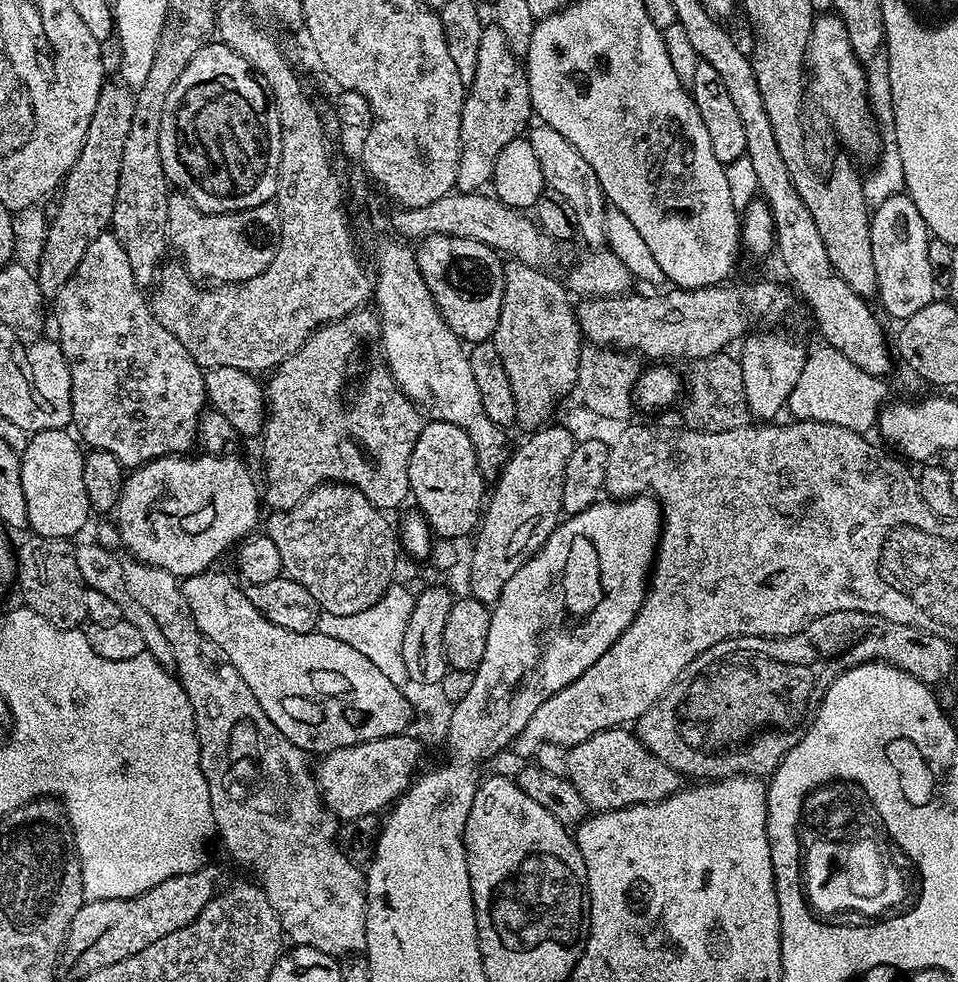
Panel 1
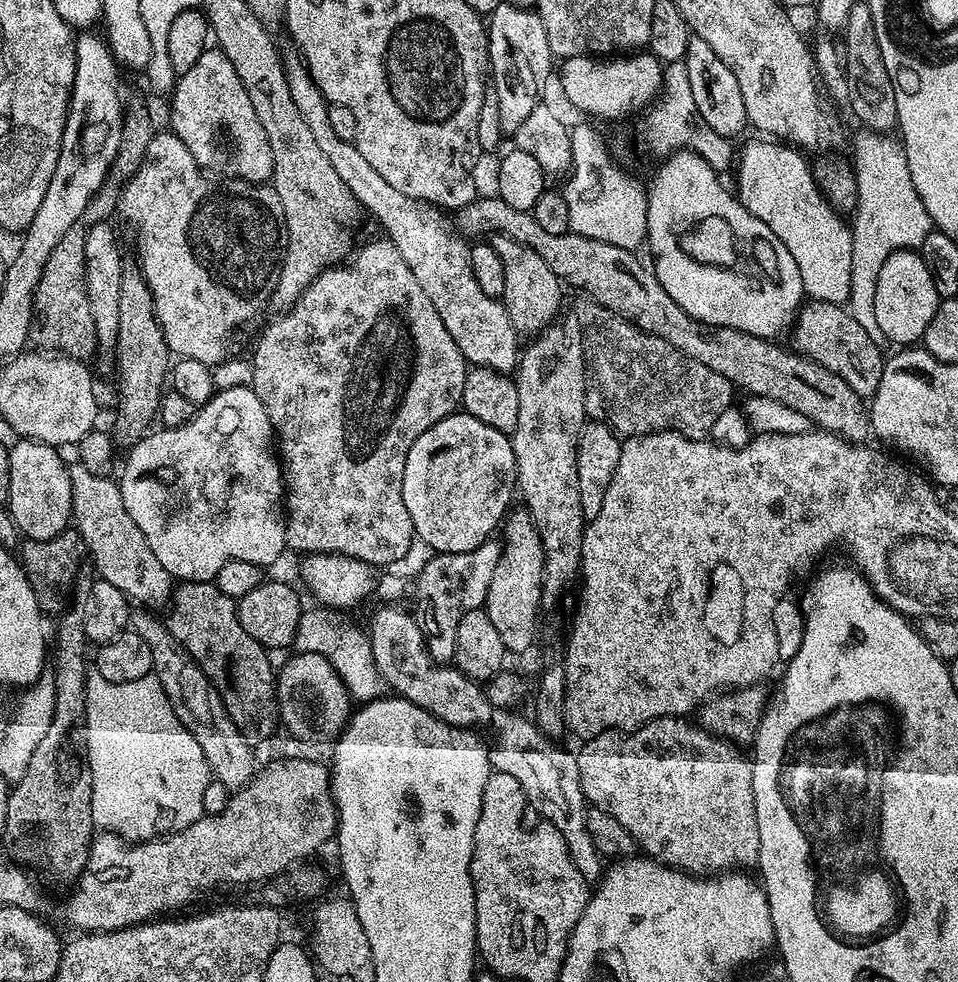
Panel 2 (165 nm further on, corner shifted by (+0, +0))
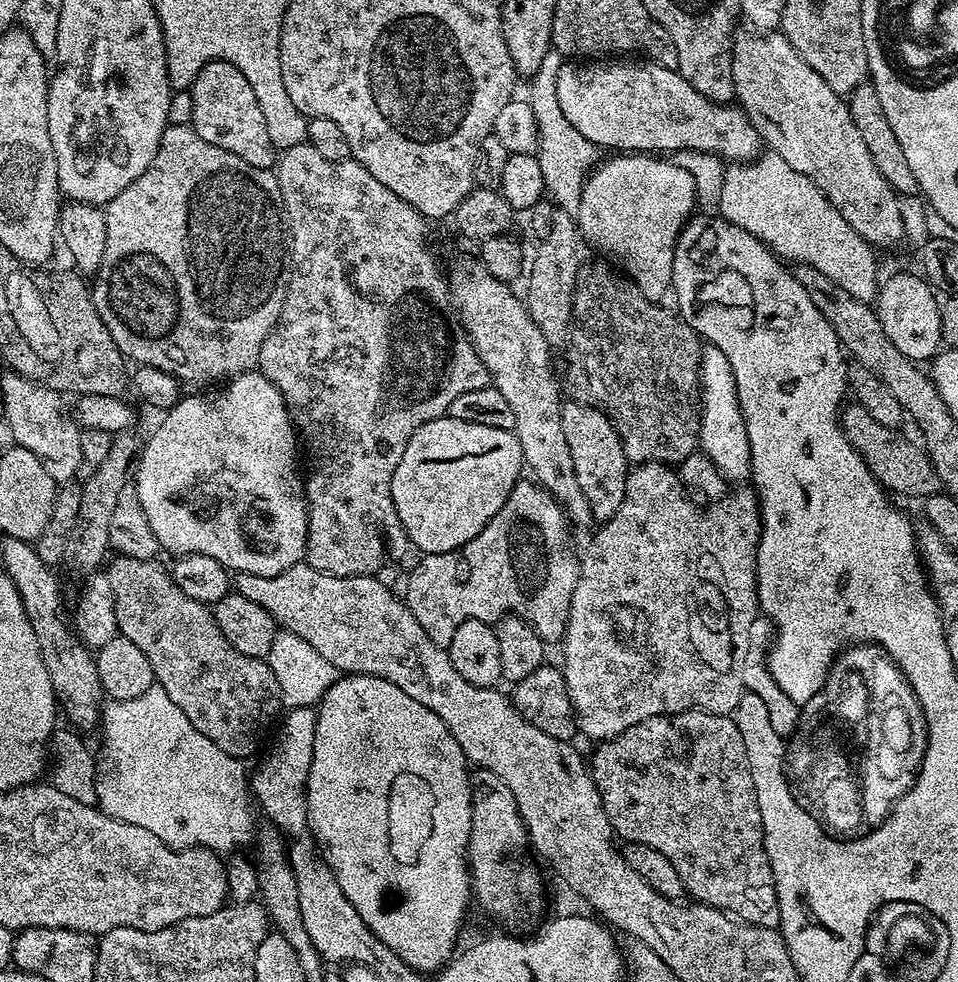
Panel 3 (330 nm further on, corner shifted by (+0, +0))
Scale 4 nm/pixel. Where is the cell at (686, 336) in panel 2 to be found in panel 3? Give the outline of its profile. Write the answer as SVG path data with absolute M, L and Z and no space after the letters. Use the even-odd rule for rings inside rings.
M848 402L843 405L840 426L854 446L854 450L858 450L858 454L874 474L874 478L879 484L883 484L889 493L901 492L904 496L923 498L941 491L942 485L938 474L923 447L915 439L907 440L906 437L899 436L899 431L882 426L882 422L877 422L870 415L870 410L863 408L859 402Z

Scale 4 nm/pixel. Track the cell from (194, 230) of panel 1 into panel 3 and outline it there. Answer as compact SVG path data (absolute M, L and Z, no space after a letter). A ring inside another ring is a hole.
M169 123L162 134L162 142L158 146L158 154L154 154L152 165L141 176L134 178L134 182L130 182L130 186L126 186L126 190L122 190L122 194L118 194L118 198L111 200L104 208L106 254L102 254L102 266L91 285L92 301L120 353L129 361L137 360L137 365L149 364L158 370L166 370L181 382L189 380L192 384L208 384L211 380L224 382L243 372L253 371L260 363L262 342L266 342L270 330L278 322L288 289L286 217L283 207L284 199L282 190L278 190L275 171L242 162L242 158L198 138L198 134L187 123Z

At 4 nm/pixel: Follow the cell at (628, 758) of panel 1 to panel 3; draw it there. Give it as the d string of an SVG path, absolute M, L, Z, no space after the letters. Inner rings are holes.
M693 710L691 712L679 712L673 716L646 718L646 722L638 722L638 726L630 726L614 738L599 741L590 756L590 771L592 780L598 786L598 794L602 798L606 818L610 822L613 833L621 841L629 844L641 844L642 846L654 846L654 850L666 854L666 858L670 858L670 862L674 865L674 870L678 870L678 878L682 878L685 893L693 901L708 904L712 908L726 912L737 921L746 924L757 924L759 928L779 929L778 894L776 893L776 883L770 866L770 858L766 854L766 846L764 845L762 814L758 810L754 778L750 774L750 762L746 758L746 742L732 716L719 716L718 714Z

